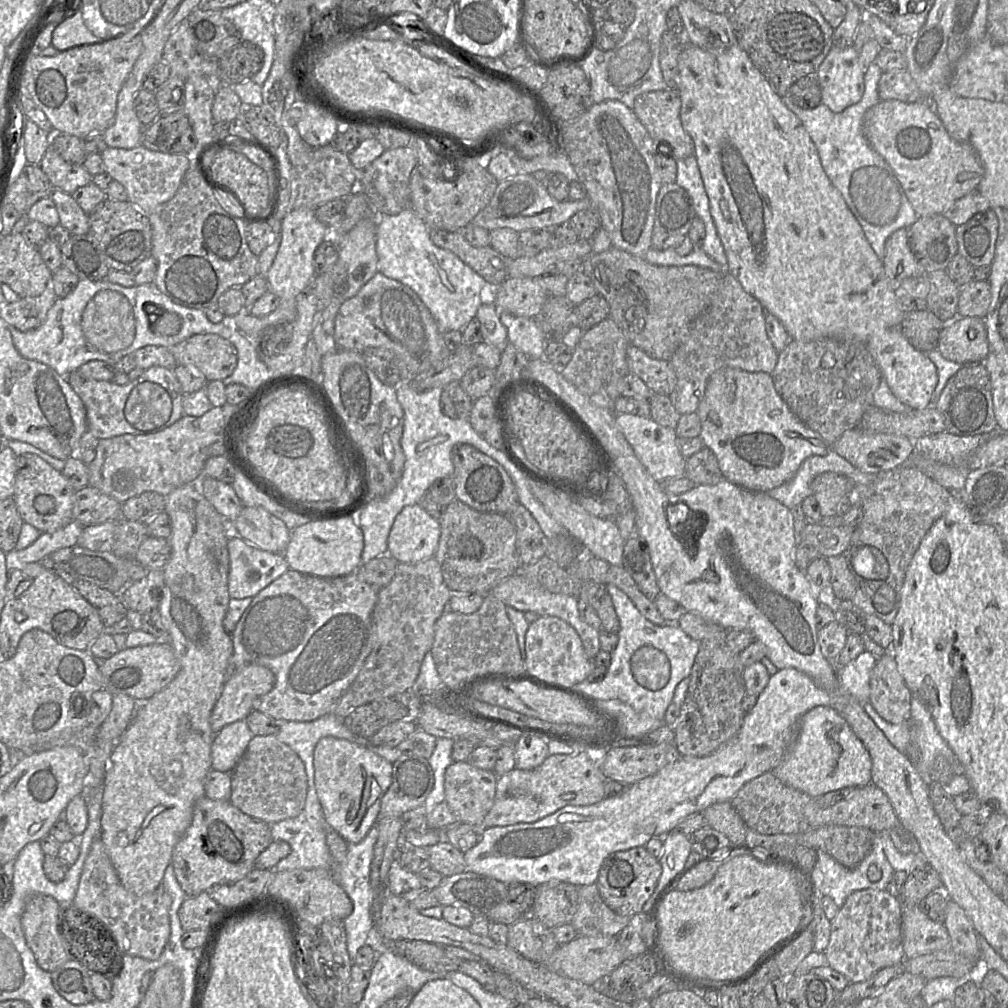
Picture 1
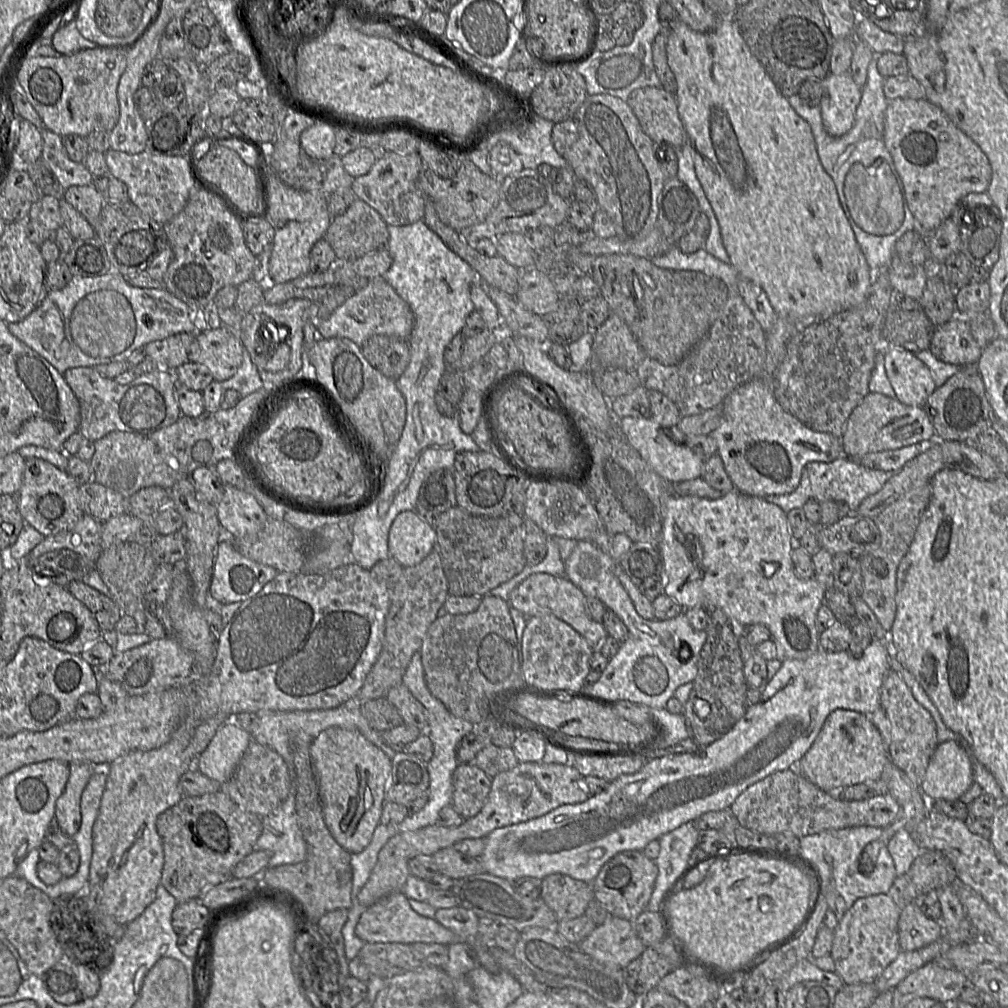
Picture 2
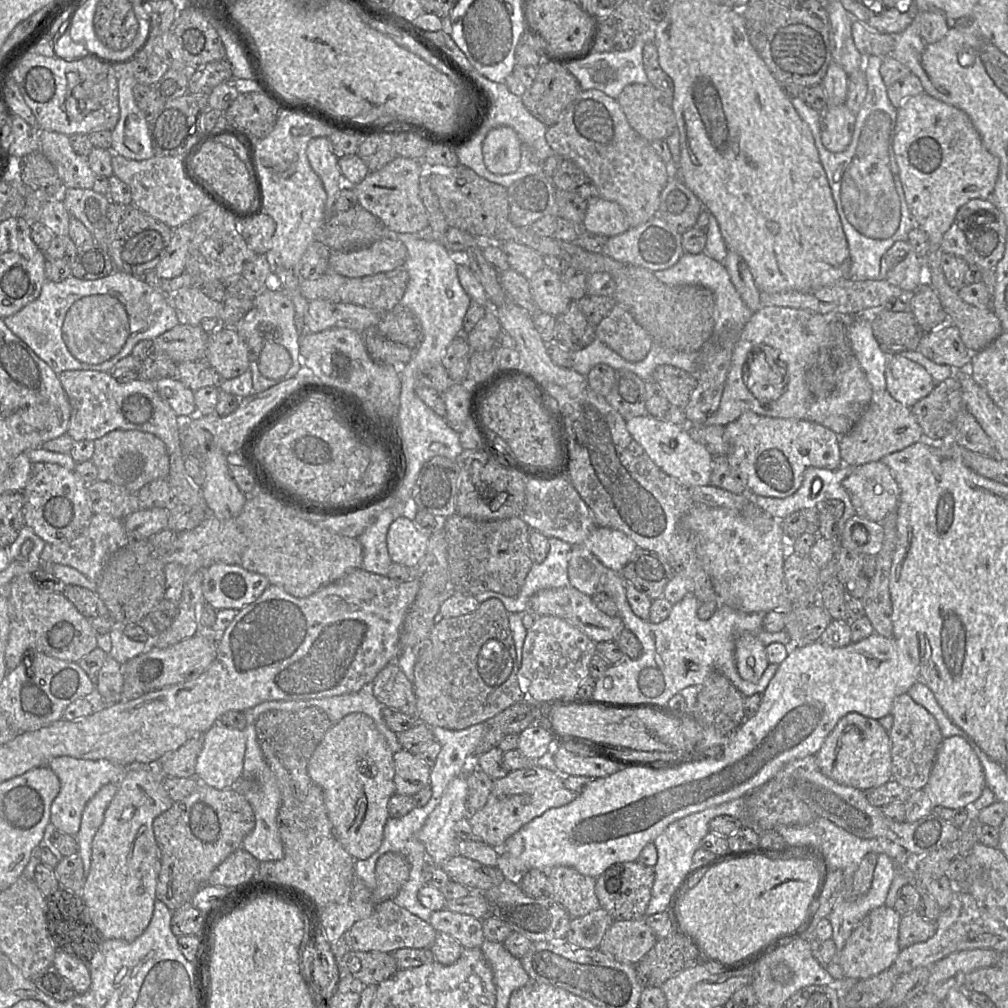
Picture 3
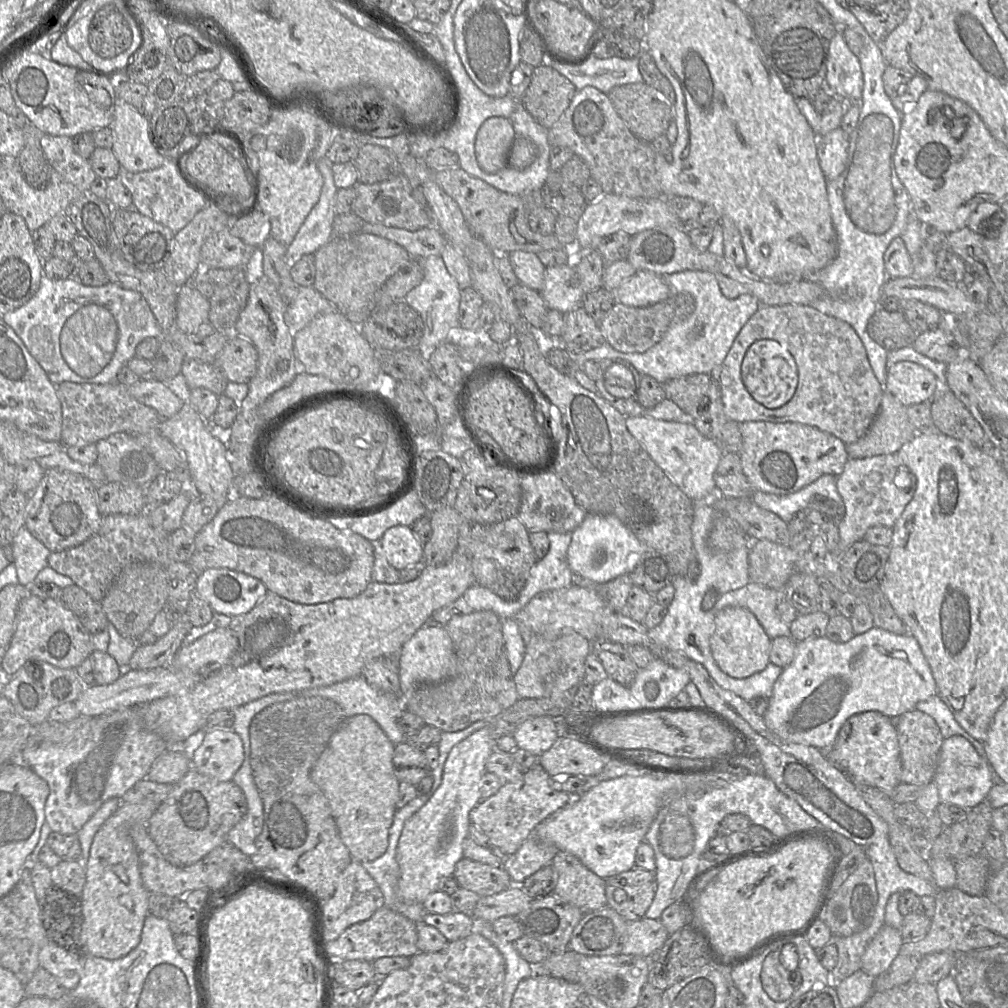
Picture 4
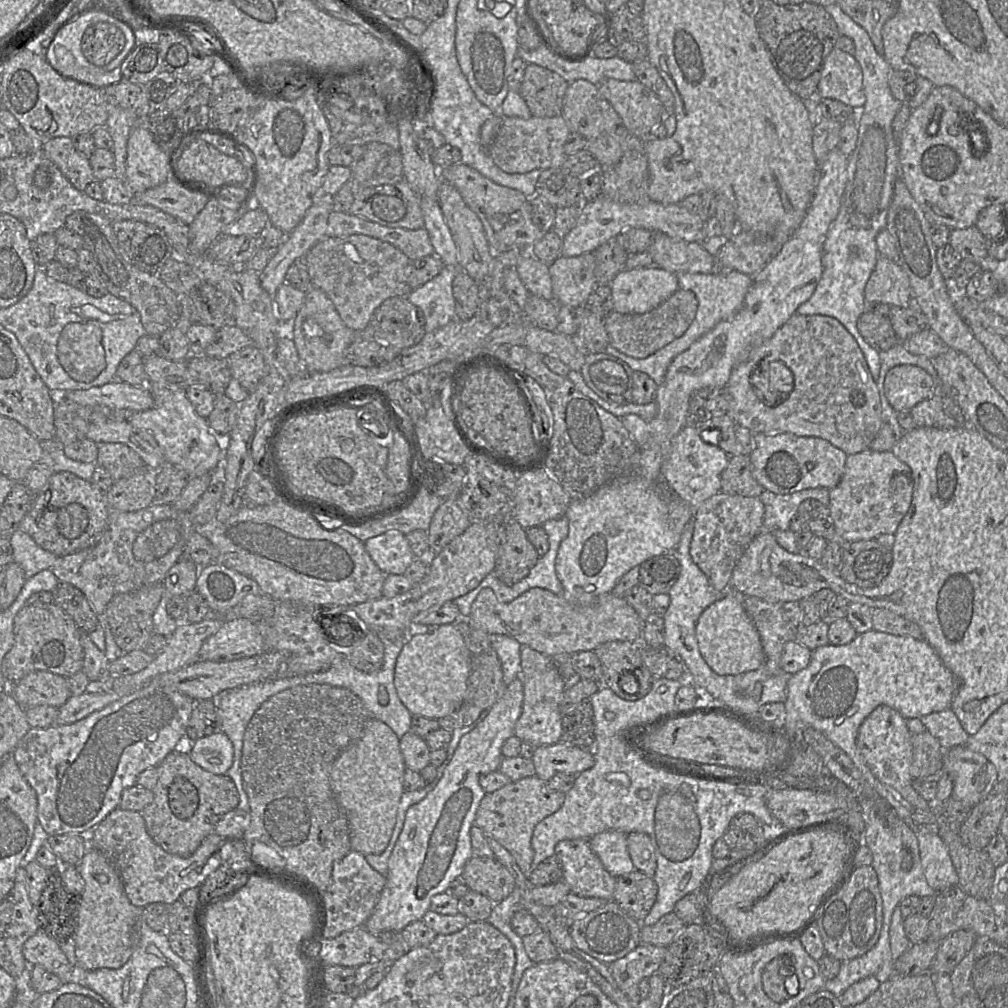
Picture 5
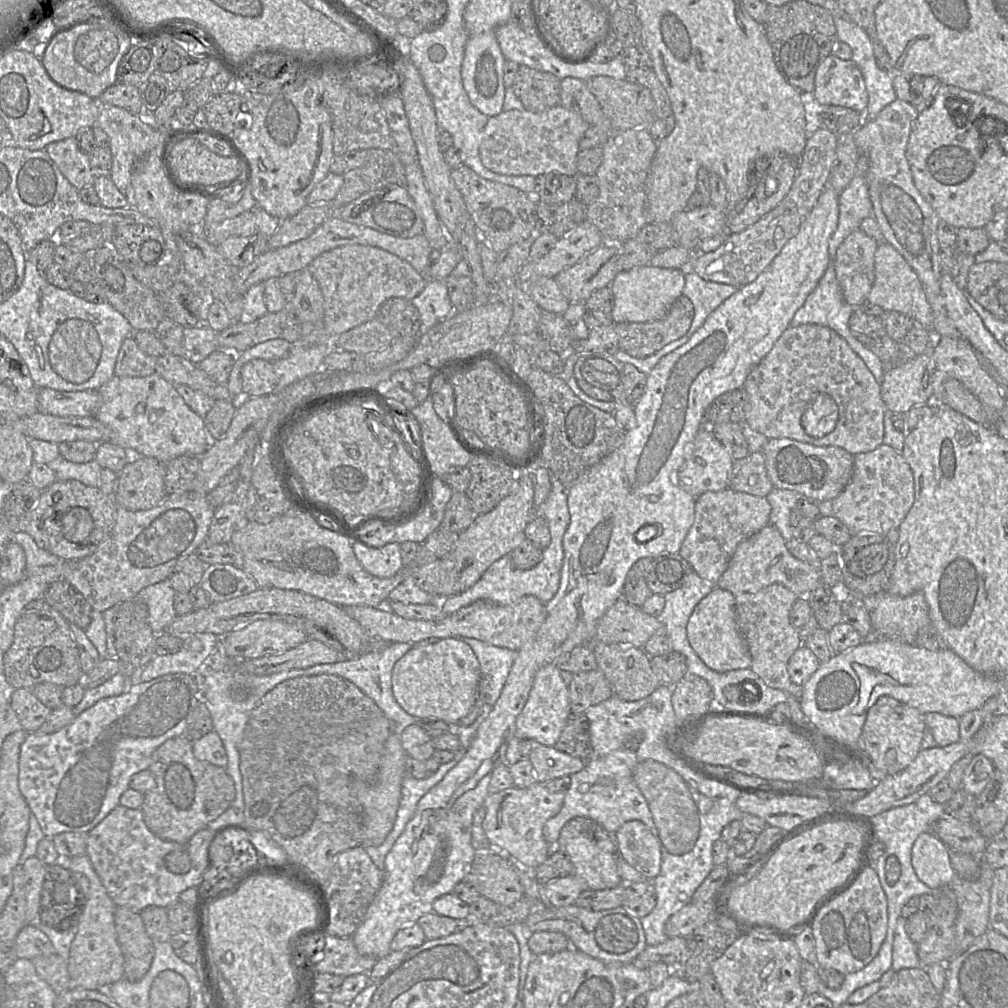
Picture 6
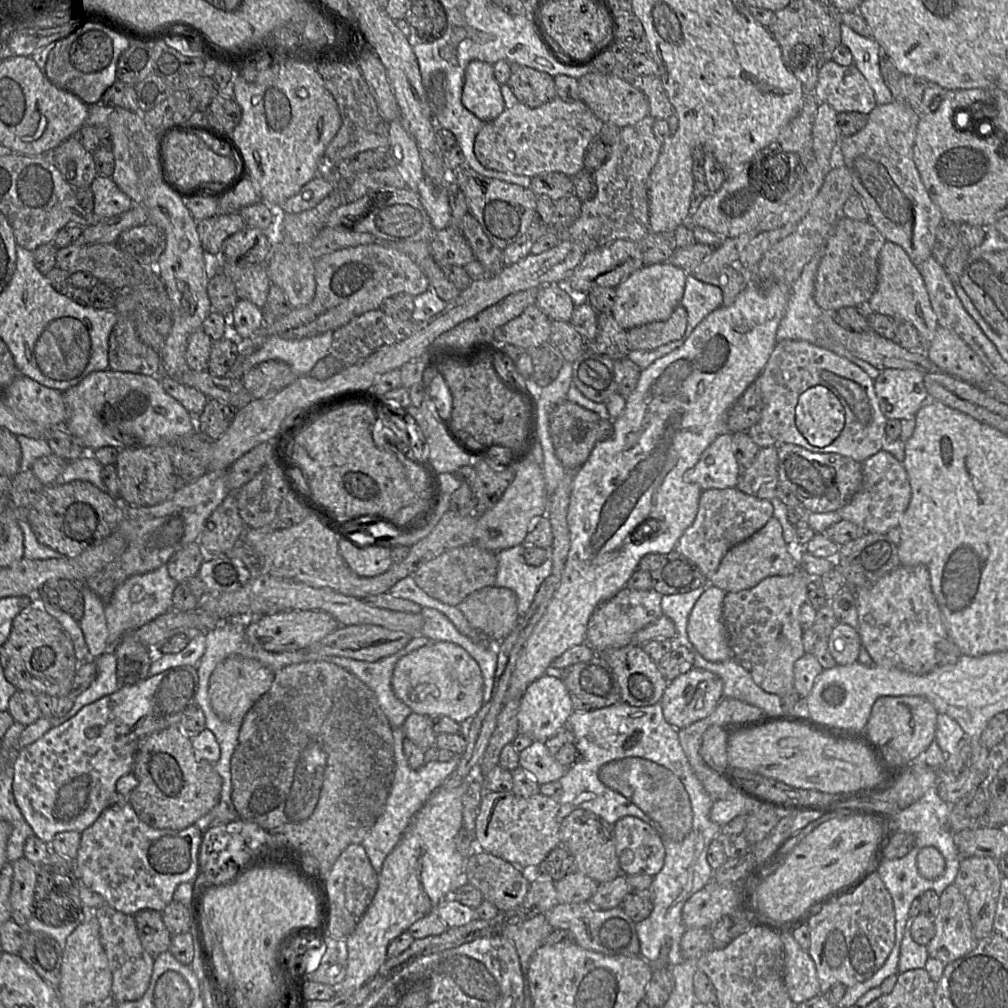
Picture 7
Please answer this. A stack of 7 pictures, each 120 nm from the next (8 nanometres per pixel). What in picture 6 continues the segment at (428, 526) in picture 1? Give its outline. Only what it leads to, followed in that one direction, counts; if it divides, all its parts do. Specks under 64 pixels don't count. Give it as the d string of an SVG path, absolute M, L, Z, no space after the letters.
M358 540L353 541L352 548L362 567L375 577L392 577L404 567L399 543L373 545Z

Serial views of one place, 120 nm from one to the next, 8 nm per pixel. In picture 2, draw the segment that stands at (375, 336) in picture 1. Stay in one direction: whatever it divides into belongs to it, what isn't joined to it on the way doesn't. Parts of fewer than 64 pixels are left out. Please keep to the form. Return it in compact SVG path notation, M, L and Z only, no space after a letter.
M382 277L370 278L367 285L356 291L342 305L324 320L316 321L319 338L344 337L359 345L369 337L386 334L408 340L415 322L414 314L408 305Z

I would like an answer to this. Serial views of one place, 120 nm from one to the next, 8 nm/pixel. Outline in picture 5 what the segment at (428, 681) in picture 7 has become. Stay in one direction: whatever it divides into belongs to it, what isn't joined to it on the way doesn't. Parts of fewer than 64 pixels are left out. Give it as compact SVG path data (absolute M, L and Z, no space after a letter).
M455 623L430 628L426 632L416 632L413 627L398 656L394 684L399 699L412 715L440 719L462 704L470 673L470 652Z

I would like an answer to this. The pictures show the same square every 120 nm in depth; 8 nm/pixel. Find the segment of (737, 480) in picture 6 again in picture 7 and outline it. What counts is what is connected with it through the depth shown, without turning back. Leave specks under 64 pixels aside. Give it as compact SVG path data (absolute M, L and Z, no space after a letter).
M773 445L761 448L753 463L741 468L736 488L745 494L771 501L778 484L777 445Z

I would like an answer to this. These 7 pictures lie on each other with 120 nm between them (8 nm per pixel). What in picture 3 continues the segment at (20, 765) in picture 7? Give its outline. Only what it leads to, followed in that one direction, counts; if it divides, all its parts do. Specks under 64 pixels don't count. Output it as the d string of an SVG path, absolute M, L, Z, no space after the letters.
M70 756L53 758L48 767L56 774L60 781L60 791L51 805L50 822L57 830L65 834L76 836L81 825L82 813L87 802L108 783L118 783L125 775L126 769L122 765L107 759L87 760Z

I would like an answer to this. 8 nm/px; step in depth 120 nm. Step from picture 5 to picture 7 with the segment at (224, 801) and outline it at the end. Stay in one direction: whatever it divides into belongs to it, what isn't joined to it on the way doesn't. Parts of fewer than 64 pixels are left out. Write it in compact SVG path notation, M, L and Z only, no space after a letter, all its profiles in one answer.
M180 725L154 732L139 742L132 773L138 785L128 795L138 818L153 828L181 830L195 824L219 802L222 779L207 760L198 757Z

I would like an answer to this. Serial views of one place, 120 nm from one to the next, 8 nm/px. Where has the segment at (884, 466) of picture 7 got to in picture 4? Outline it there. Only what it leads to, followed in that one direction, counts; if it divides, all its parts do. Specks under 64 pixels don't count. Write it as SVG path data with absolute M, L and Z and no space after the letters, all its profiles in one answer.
M889 453L889 454L881 454L881 455L876 455L876 456L872 456L872 457L867 457L867 458L855 458L855 459L850 459L848 458L844 470L841 473L841 475L837 478L836 481L836 487L837 487L837 491L840 494L840 496L843 499L843 502L845 504L845 514L843 516L843 518L837 523L838 526L838 530L839 530L839 535L840 535L840 541L838 544L838 547L832 552L829 553L829 562L838 569L838 563L840 562L840 560L842 559L843 555L845 554L846 550L855 542L862 540L866 531L873 527L873 526L886 526L886 527L890 527L892 528L895 524L895 522L898 520L898 518L901 516L901 514L903 513L904 509L906 508L906 506L908 505L908 503L911 501L911 499L914 496L914 492L916 489L916 480L915 477L913 475L913 479L910 480L910 486L904 487L904 488L897 488L895 483L894 483L894 476L898 471L899 466L902 466L904 464L901 464L899 462L899 458L897 456L896 453Z

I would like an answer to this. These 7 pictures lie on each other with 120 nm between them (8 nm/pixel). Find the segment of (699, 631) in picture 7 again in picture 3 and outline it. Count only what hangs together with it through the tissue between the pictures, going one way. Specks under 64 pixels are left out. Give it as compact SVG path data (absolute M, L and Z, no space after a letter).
M742 633L735 640L735 663L740 677L756 683L769 662L766 647L751 633Z

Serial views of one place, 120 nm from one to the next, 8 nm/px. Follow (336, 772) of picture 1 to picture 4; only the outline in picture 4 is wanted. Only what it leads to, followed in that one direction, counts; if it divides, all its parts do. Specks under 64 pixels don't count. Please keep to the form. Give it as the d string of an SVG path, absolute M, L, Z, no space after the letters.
M367 714L348 717L331 736L326 748L312 767L310 777L329 801L340 838L354 860L367 862L380 857L389 843L389 828L397 810L399 780L394 773L395 745Z

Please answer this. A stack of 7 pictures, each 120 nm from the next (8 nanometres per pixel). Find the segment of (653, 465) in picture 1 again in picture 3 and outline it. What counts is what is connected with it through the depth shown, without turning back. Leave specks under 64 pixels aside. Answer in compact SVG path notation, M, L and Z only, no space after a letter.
M646 414L626 420L626 428L650 459L685 488L710 484L713 456L703 445L690 437L687 426L677 425Z

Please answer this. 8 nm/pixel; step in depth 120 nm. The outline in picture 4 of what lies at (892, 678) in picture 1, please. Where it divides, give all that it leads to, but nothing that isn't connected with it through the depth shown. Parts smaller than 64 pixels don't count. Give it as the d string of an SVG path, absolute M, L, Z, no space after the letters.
M916 708L899 716L896 726L901 758L901 783L927 785L933 781L943 736L935 720Z

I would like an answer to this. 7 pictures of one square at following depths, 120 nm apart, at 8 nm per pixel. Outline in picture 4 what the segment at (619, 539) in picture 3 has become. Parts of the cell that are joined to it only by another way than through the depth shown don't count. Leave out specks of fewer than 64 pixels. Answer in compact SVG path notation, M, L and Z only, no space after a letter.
M586 514L583 522L572 531L567 562L574 574L601 585L629 574L647 549L649 548L615 515Z

